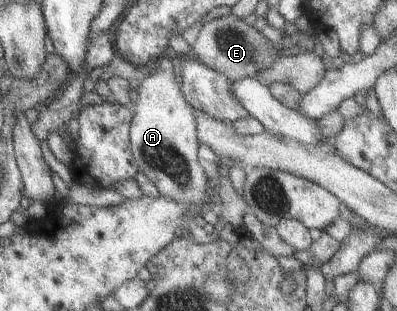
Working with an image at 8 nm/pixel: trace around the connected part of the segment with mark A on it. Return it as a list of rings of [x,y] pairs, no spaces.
[[[162,56],[158,60],[148,64],[152,68],[149,77],[139,81],[136,88],[136,101],[132,103],[131,120],[129,125],[129,148],[136,162],[138,172],[142,172],[154,184],[160,196],[164,196],[171,202],[180,202],[184,206],[198,206],[211,200],[205,194],[207,187],[207,175],[200,167],[197,160],[199,143],[195,134],[195,121],[191,107],[184,101],[178,82],[172,71],[172,61],[168,56]]]

